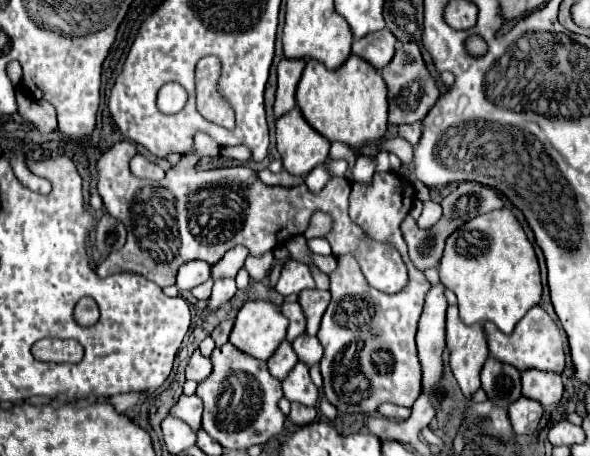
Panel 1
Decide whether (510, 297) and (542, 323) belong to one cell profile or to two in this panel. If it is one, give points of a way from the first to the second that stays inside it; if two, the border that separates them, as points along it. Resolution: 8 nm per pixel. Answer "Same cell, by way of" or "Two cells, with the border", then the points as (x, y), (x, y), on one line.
Two cells, with the border (483, 324), (487, 321), (492, 321), (503, 333), (511, 334), (515, 325), (527, 314), (527, 311), (532, 306), (539, 304)

